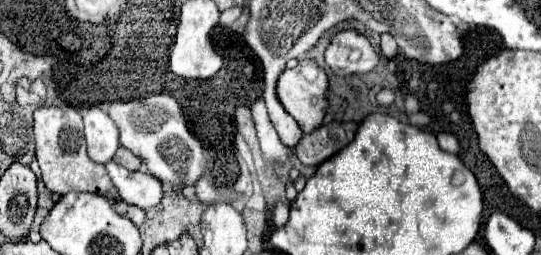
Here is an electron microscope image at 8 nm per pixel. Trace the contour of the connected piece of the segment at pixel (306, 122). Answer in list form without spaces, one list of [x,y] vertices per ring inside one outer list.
[[[301,60],[299,66],[287,68],[279,76],[279,80],[277,80],[277,96],[279,96],[279,102],[295,118],[295,122],[299,124],[299,128],[305,134],[307,132],[313,132],[317,126],[321,126],[323,114],[327,110],[325,92],[327,92],[327,76],[325,76],[323,68],[317,66],[315,60]]]

